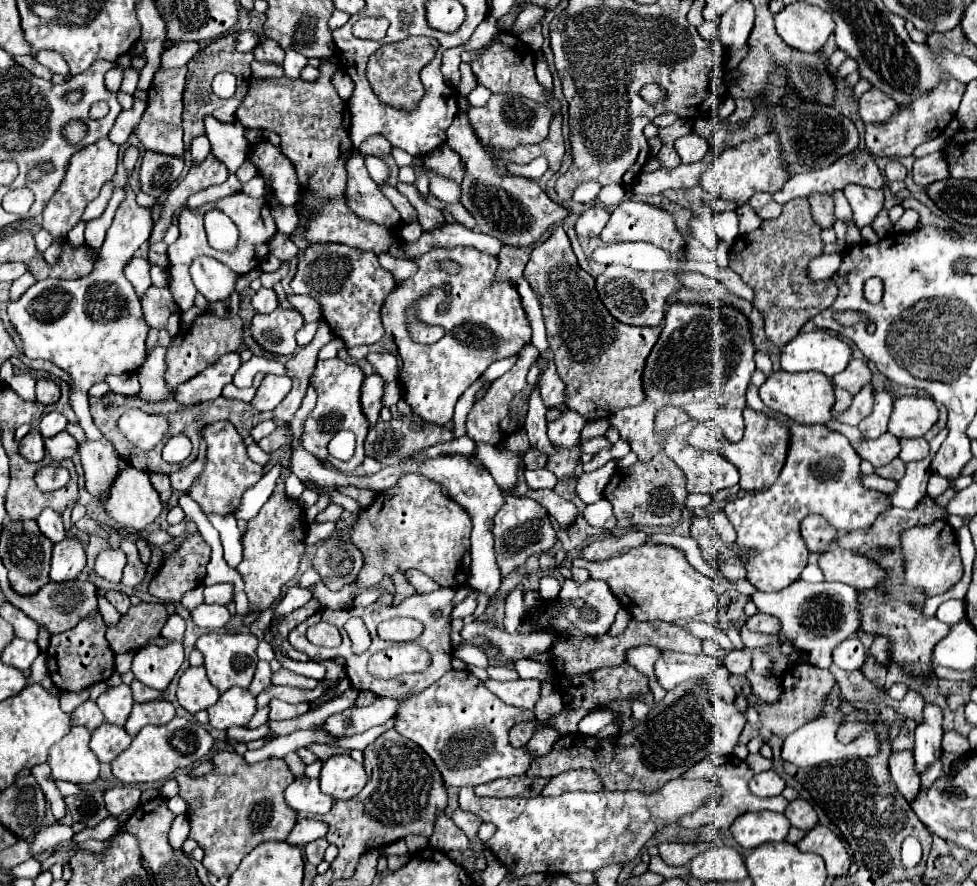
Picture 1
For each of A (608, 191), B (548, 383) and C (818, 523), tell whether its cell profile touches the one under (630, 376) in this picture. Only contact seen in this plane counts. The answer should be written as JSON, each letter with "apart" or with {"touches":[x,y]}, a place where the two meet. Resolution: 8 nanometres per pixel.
{"A":"apart","B":{"touches":[558,374]},"C":"apart"}

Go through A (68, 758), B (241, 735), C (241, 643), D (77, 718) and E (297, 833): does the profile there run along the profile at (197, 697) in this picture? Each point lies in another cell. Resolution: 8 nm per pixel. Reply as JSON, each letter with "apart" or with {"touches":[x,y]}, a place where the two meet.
{"A":"apart","B":"apart","C":{"touches":[209,680]},"D":"apart","E":"apart"}

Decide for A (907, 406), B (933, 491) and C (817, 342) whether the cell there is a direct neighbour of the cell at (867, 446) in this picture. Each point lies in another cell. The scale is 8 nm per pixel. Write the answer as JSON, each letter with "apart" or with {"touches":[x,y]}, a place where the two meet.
{"A":{"touches":[893,435]},"B":"apart","C":"apart"}

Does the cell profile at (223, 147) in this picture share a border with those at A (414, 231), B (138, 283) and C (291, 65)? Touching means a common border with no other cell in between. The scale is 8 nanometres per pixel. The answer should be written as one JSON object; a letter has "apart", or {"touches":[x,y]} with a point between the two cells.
{"A":"apart","B":"apart","C":"apart"}

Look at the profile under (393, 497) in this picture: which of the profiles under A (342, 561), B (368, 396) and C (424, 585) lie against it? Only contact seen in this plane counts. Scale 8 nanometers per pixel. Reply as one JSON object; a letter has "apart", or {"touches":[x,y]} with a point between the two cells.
{"A":{"touches":[346,584]},"B":"apart","C":{"touches":[425,574]}}

